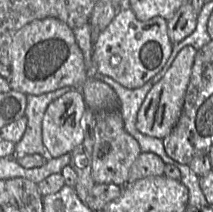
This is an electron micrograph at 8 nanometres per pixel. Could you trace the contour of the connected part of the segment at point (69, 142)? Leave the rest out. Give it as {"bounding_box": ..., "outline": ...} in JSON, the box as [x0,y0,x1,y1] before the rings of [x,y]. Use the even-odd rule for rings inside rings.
{"bounding_box":[42,89,86,158],"outline":[[[75,89],[48,105],[42,119],[42,142],[49,158],[69,154],[84,141],[86,110],[83,94]]]}

